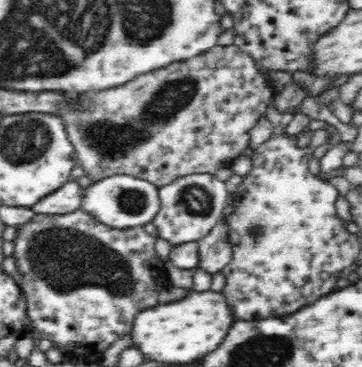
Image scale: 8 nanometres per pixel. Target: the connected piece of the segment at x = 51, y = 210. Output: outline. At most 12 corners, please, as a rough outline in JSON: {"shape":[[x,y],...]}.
{"shape":[[66,181],[28,208],[64,214],[78,209],[82,187]]}

